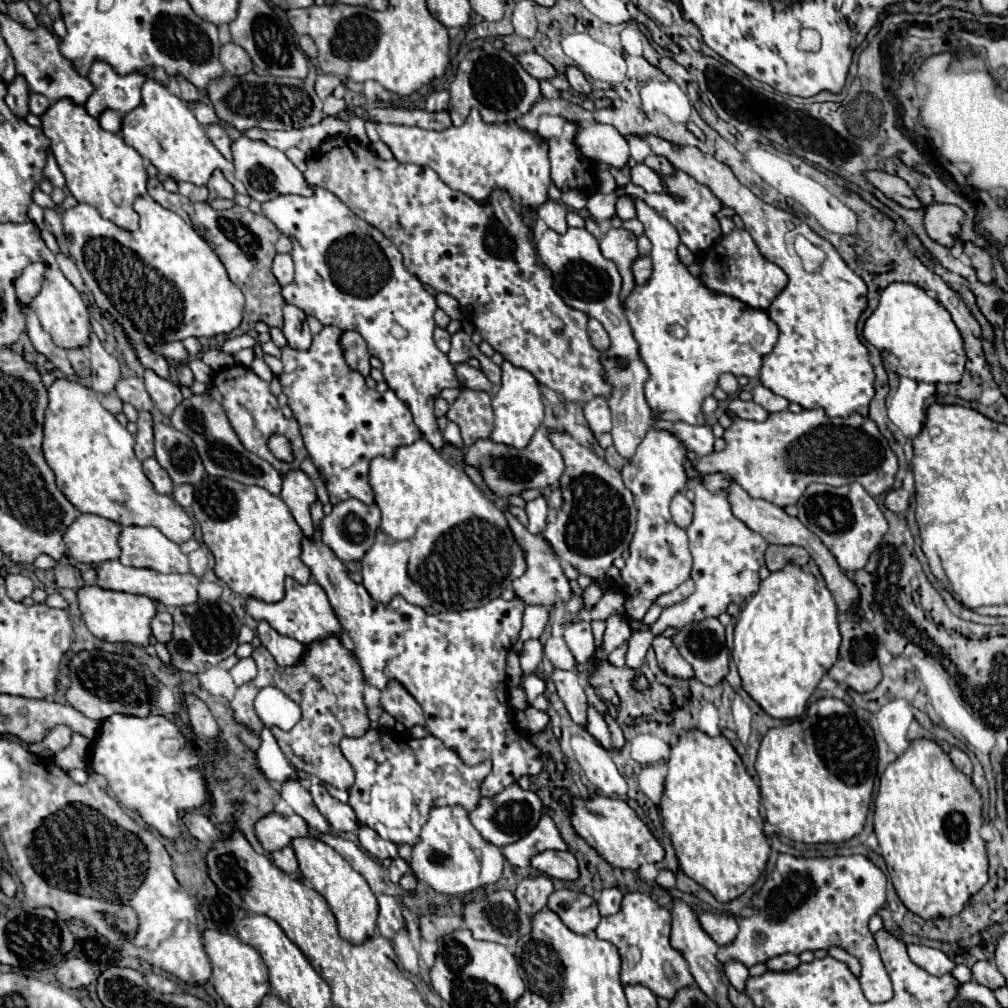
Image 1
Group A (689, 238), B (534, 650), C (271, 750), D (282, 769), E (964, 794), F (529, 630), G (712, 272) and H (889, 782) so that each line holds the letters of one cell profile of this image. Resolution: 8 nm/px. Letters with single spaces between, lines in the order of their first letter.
A
B
C D
E H
F
G

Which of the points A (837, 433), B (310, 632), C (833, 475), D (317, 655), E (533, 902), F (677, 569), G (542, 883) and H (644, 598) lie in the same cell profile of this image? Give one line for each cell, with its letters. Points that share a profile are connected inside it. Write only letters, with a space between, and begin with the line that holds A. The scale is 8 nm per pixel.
A C
B
D
E G
F H

